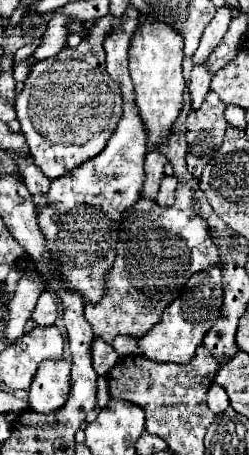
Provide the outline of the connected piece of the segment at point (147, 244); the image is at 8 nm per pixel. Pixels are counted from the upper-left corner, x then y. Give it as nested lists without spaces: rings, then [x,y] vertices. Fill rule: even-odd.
[[[179,184],[175,196],[177,198],[171,208],[159,208],[157,202],[139,198],[139,202],[135,202],[121,220],[117,258],[111,268],[111,276],[107,280],[107,296],[103,296],[103,300],[99,304],[85,304],[87,322],[93,326],[95,336],[105,340],[107,344],[111,344],[113,338],[119,334],[129,334],[129,336],[141,338],[147,330],[151,330],[151,326],[155,326],[159,322],[161,312],[179,294],[183,284],[187,284],[189,276],[203,268],[209,268],[211,264],[217,264],[217,260],[219,260],[219,250],[215,248],[213,240],[209,238],[207,222],[201,220],[199,216],[195,216],[191,190],[185,184]]]

